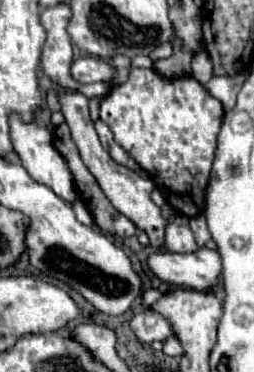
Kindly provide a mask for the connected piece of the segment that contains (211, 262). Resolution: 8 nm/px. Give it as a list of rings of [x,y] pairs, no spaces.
[[[198,248],[190,254],[150,254],[148,266],[160,280],[198,292],[216,288],[222,278],[222,258],[218,250],[208,248]]]

